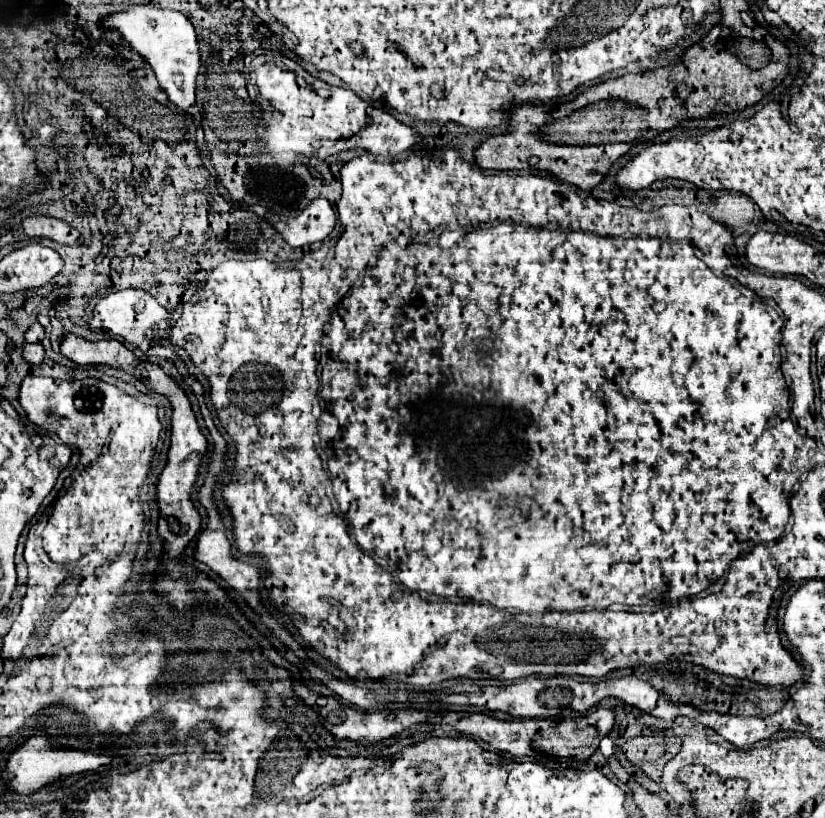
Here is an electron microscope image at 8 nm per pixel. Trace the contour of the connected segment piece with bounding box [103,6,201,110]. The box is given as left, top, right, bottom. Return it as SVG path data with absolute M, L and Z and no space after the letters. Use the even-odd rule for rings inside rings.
M131 6L127 12L117 12L105 18L103 26L115 28L131 44L131 48L151 64L161 88L177 108L189 110L191 106L195 106L195 86L201 72L201 54L195 28L187 20L187 16L169 8Z

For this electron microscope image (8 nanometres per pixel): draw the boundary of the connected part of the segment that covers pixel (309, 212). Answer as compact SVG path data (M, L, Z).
M317 198L297 218L287 220L283 224L279 222L275 224L275 228L287 244L305 246L311 242L325 240L331 234L335 220L337 220L337 214L331 202L325 198Z

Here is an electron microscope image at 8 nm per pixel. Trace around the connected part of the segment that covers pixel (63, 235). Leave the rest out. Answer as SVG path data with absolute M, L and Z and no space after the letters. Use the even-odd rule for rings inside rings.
M35 216L23 222L23 230L27 238L49 238L57 244L65 246L77 246L83 242L81 234L71 228L69 224L57 220L57 218L47 218L47 216Z

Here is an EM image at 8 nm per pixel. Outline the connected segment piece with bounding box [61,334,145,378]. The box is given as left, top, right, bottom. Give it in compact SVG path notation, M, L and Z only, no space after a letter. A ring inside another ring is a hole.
M67 334L67 338L61 344L61 354L81 366L103 364L133 374L137 378L141 378L141 370L145 368L145 364L139 364L139 360L135 360L135 356L117 340L89 342L85 338Z

